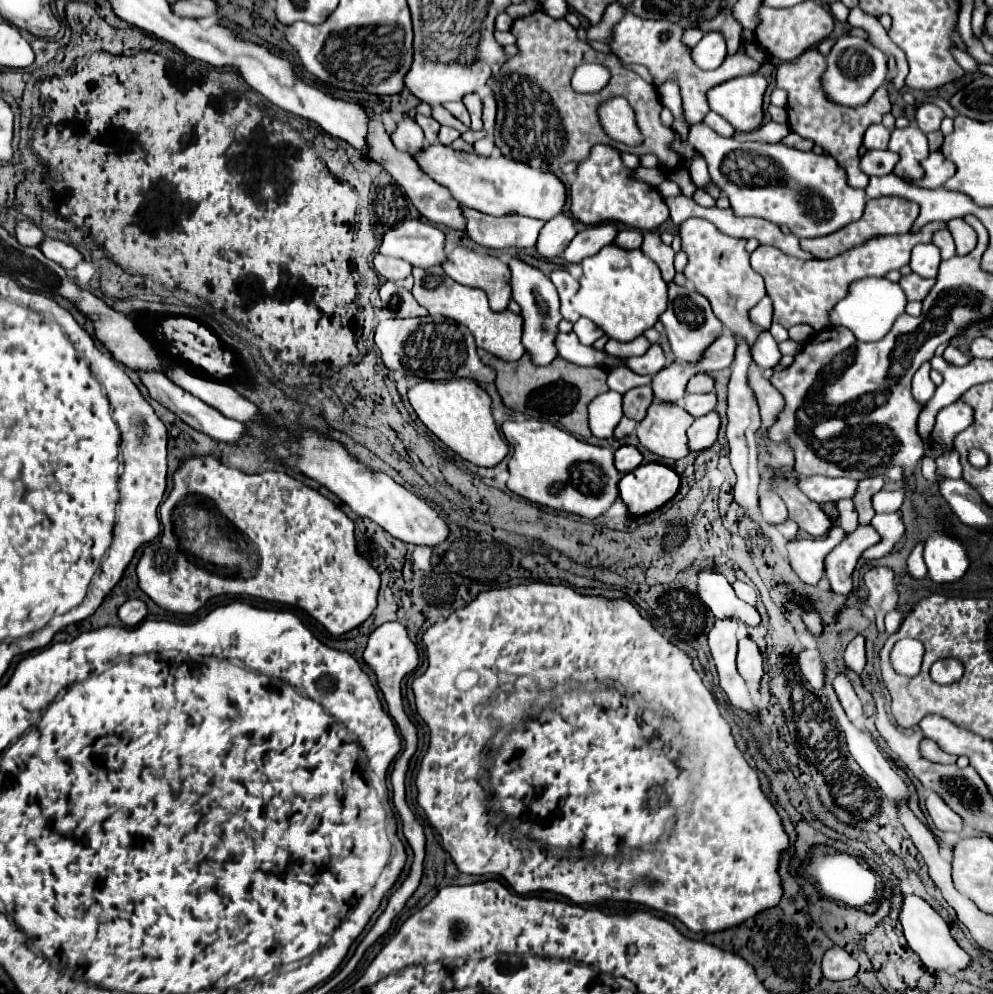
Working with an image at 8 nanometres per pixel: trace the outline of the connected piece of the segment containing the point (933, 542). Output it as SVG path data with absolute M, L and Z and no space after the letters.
M934 533L924 545L924 563L928 567L928 579L932 583L954 583L968 571L966 549L960 541Z

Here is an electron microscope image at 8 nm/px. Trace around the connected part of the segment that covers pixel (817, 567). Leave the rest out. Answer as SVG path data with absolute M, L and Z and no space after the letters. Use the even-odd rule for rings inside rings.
M832 527L828 537L810 539L798 537L786 543L786 557L792 571L800 577L800 581L808 585L816 585L824 575L824 557L842 543L846 533L842 527Z

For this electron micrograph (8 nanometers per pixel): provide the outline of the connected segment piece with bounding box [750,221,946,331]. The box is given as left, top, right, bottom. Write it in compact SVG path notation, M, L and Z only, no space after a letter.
M944 221L926 223L918 233L870 237L866 243L852 247L826 261L822 259L802 261L782 253L772 245L760 245L750 255L750 265L756 273L764 277L768 297L772 299L772 305L774 305L774 317L772 317L774 323L780 323L786 329L798 323L806 323L814 327L814 331L822 331L830 325L828 323L830 307L848 295L848 289L854 281L864 277L884 277L888 271L908 265L912 247L918 243L932 243L934 233L940 229L946 229Z

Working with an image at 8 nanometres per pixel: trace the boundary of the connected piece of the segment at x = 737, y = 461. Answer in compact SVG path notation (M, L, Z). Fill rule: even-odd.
M734 335L736 339L736 359L732 367L732 377L728 383L728 425L726 425L726 437L730 443L730 461L734 467L734 473L738 477L734 485L734 497L738 504L748 512L749 509L758 507L758 487L760 487L760 469L758 469L758 441L756 431L760 429L760 409L756 395L748 383L748 367L752 363L750 347L744 337Z

